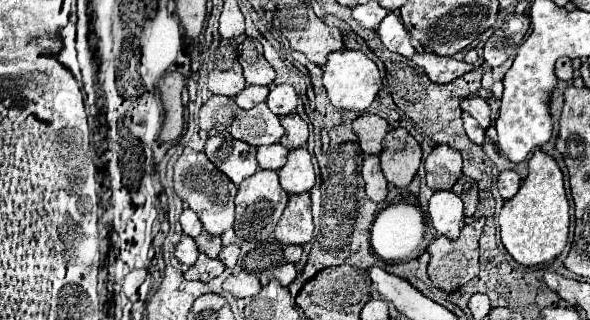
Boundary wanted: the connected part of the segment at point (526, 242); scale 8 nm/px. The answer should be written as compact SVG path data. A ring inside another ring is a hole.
M536 150L528 162L528 176L514 198L510 198L498 216L502 228L502 244L508 254L524 266L542 264L554 260L568 242L568 198L564 190L564 180L554 158Z

